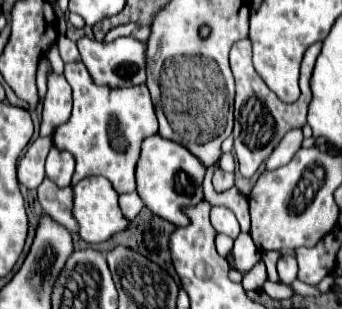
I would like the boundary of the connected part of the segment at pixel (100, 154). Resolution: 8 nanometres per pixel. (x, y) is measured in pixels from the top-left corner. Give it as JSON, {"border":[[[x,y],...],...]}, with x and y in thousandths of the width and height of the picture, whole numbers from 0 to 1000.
{"border":[[[237,201],[190,207],[190,252],[213,291],[213,369],[202,395],[161,421],[155,466],[161,479],[213,498],[225,524],[213,589],[254,570],[307,570],[342,628],[389,621],[406,460],[459,434],[459,382],[430,278],[412,272],[383,291],[313,291],[307,278],[278,278]]]}

